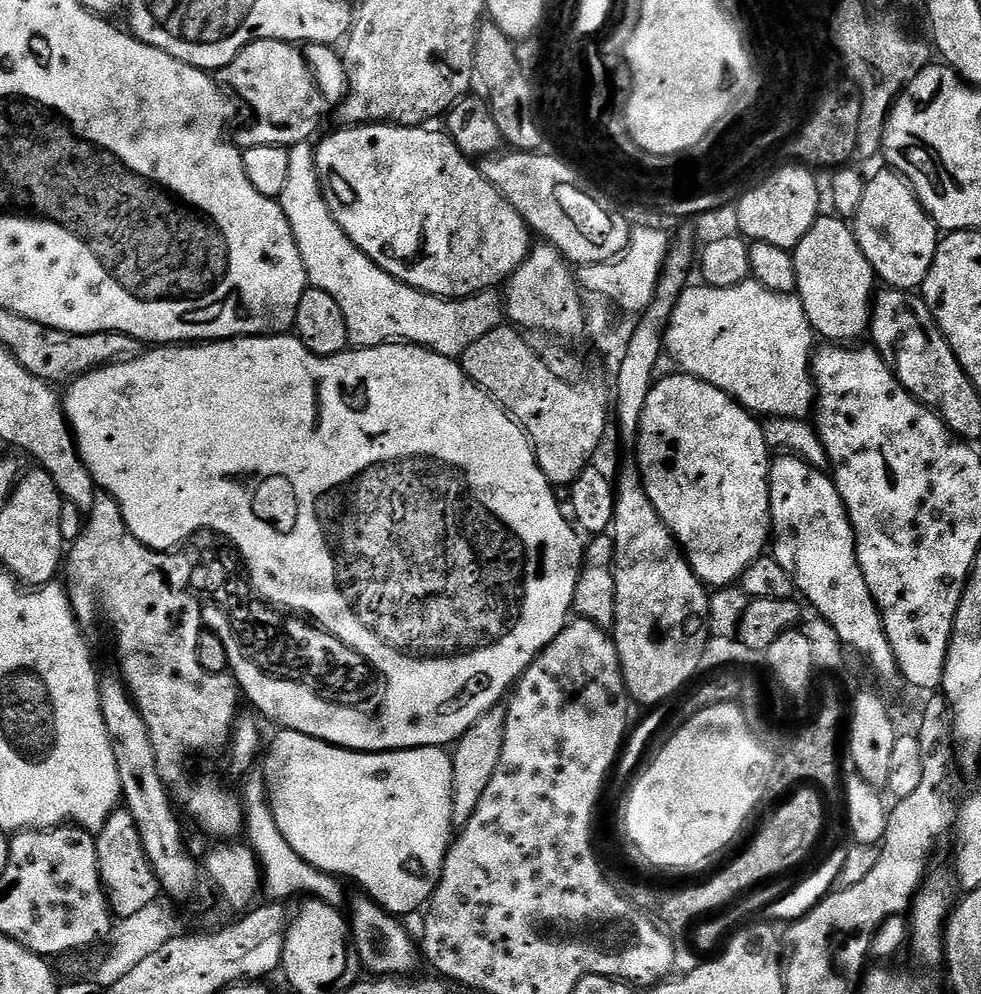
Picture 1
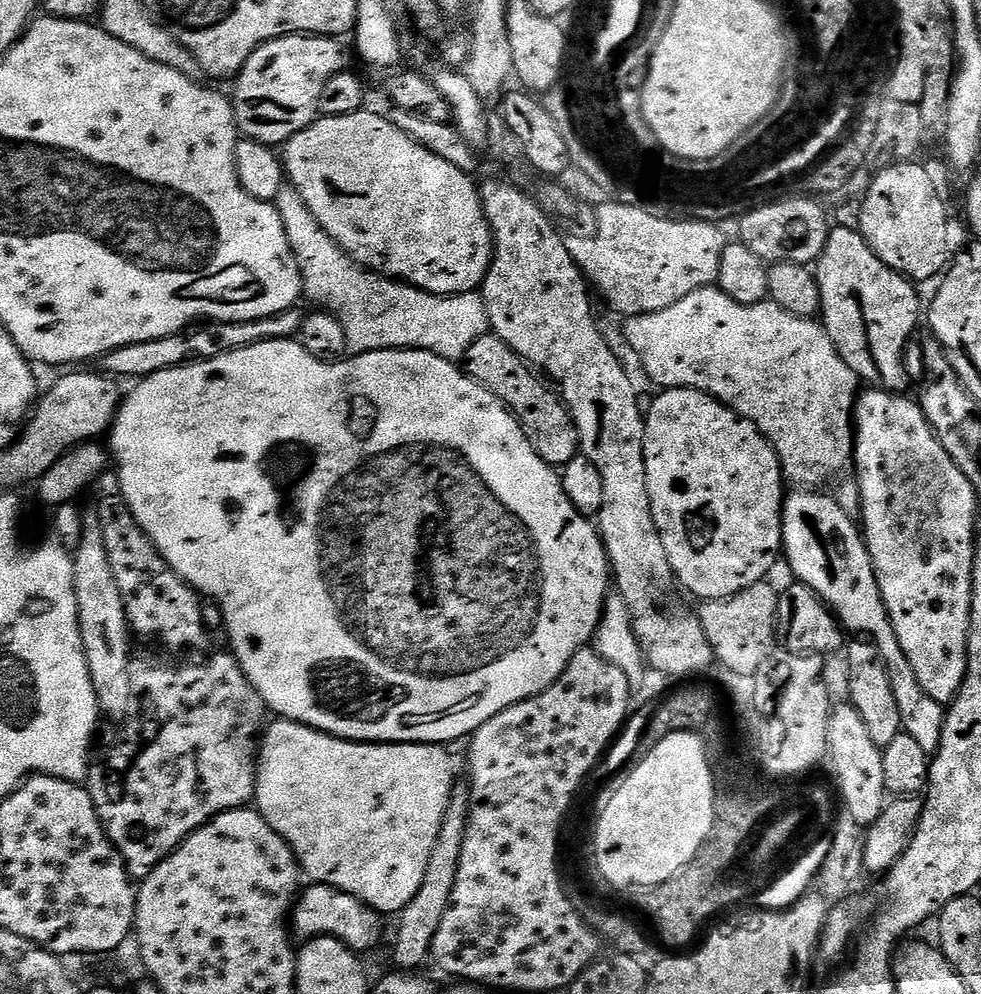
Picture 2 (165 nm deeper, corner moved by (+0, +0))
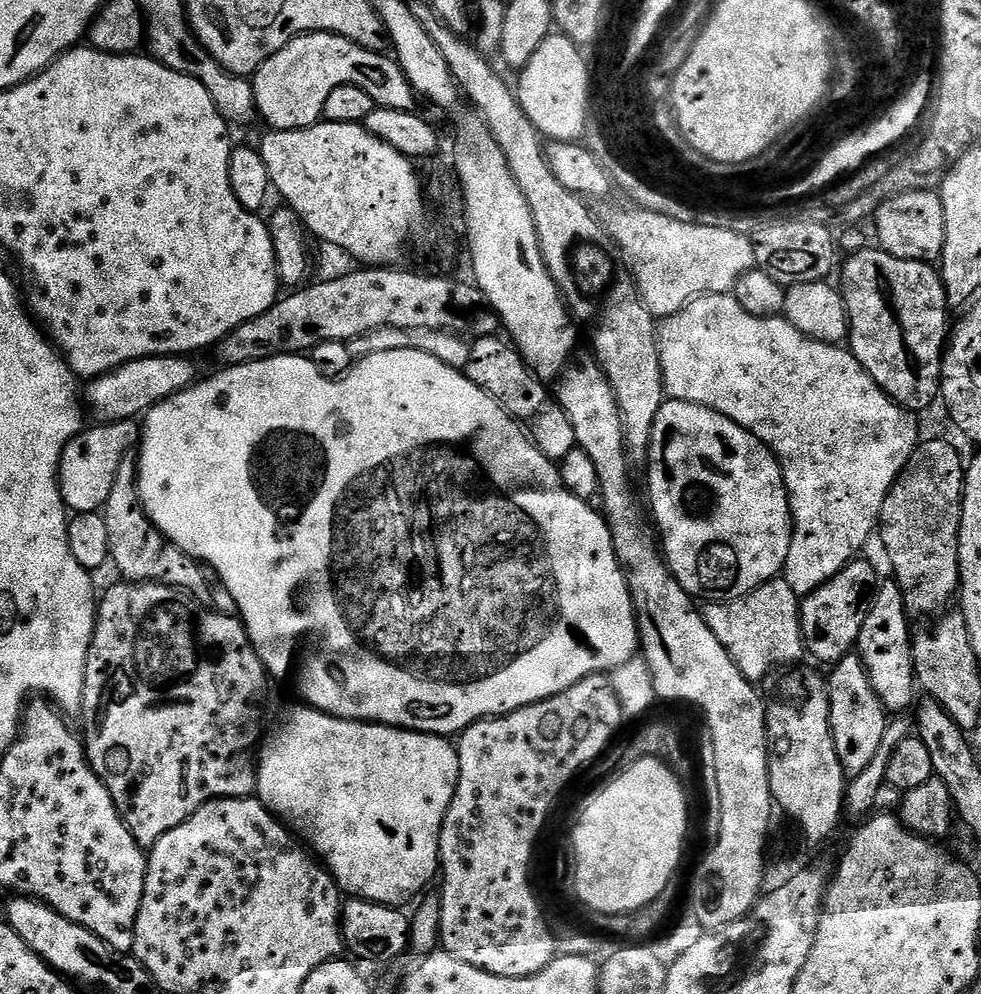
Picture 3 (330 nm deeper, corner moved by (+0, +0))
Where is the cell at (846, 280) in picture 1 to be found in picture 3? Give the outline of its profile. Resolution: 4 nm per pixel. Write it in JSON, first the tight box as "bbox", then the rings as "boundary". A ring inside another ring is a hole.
{"bbox":[838,246,950,414],"boundary":[[[876,246],[863,248],[860,252],[851,253],[847,257],[848,260],[844,264],[844,269],[840,272],[840,280],[838,279],[838,287],[840,293],[844,296],[846,302],[846,310],[848,311],[848,338],[847,347],[854,354],[854,358],[858,358],[858,362],[866,370],[866,374],[870,374],[870,378],[874,378],[874,382],[878,382],[878,386],[900,407],[908,409],[913,414],[921,414],[932,403],[937,403],[940,396],[940,365],[944,358],[944,349],[946,341],[950,335],[950,320],[948,324],[948,315],[950,309],[948,307],[948,295],[944,289],[944,284],[940,280],[939,271],[931,263],[922,260],[907,260],[906,258],[894,258],[890,253],[881,250]]]}

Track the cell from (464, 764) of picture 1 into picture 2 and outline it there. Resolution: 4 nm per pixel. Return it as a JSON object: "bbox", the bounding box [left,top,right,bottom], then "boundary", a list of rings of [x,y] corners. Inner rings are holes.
{"bbox":[392,782,470,970],"boundary":[[[464,782],[453,783],[438,838],[434,838],[434,850],[430,850],[430,863],[426,866],[422,886],[418,886],[418,894],[414,894],[398,914],[397,920],[400,921],[396,924],[396,941],[392,944],[392,960],[397,969],[420,970],[424,960],[426,964],[432,955],[434,934],[438,934],[442,914],[446,914],[446,906],[450,906],[450,894],[454,894],[454,882],[458,882],[458,862],[462,862],[462,842],[466,842],[469,814],[470,788]]]}

